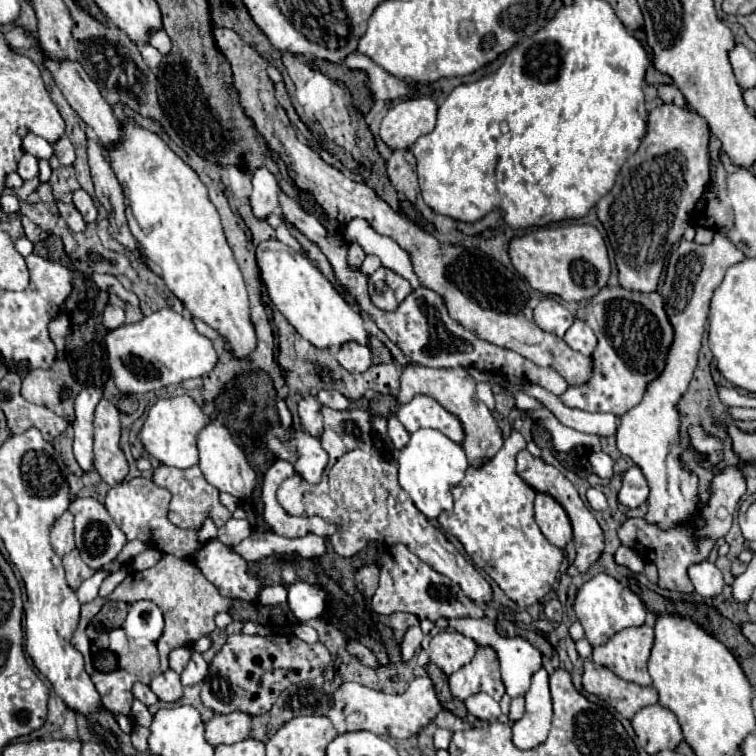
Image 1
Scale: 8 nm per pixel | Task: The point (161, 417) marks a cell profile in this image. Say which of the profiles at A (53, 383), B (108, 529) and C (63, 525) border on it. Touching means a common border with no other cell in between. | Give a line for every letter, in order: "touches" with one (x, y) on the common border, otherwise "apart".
A: apart
B: apart
C: apart

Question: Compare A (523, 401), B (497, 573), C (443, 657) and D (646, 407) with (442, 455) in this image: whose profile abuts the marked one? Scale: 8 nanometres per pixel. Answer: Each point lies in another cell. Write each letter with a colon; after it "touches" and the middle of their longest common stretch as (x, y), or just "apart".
A: apart
B: touches (452, 495)
C: apart
D: apart

